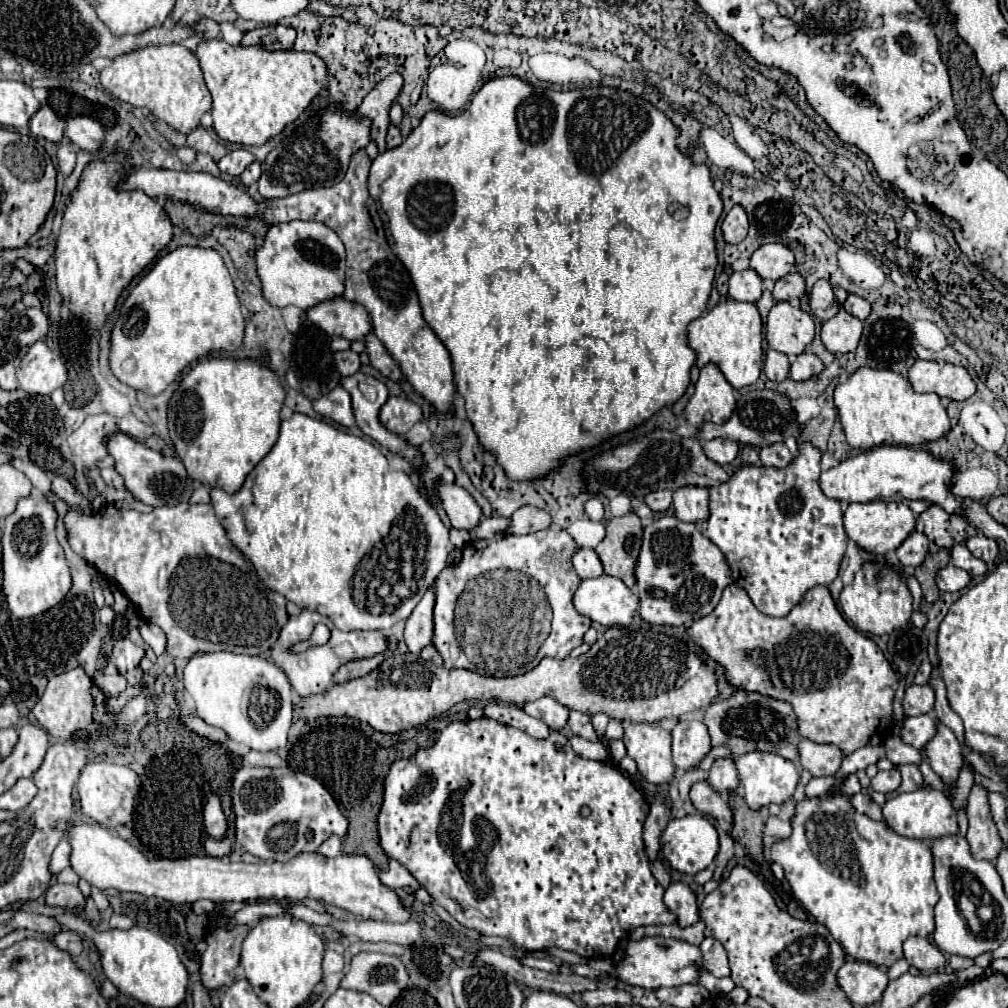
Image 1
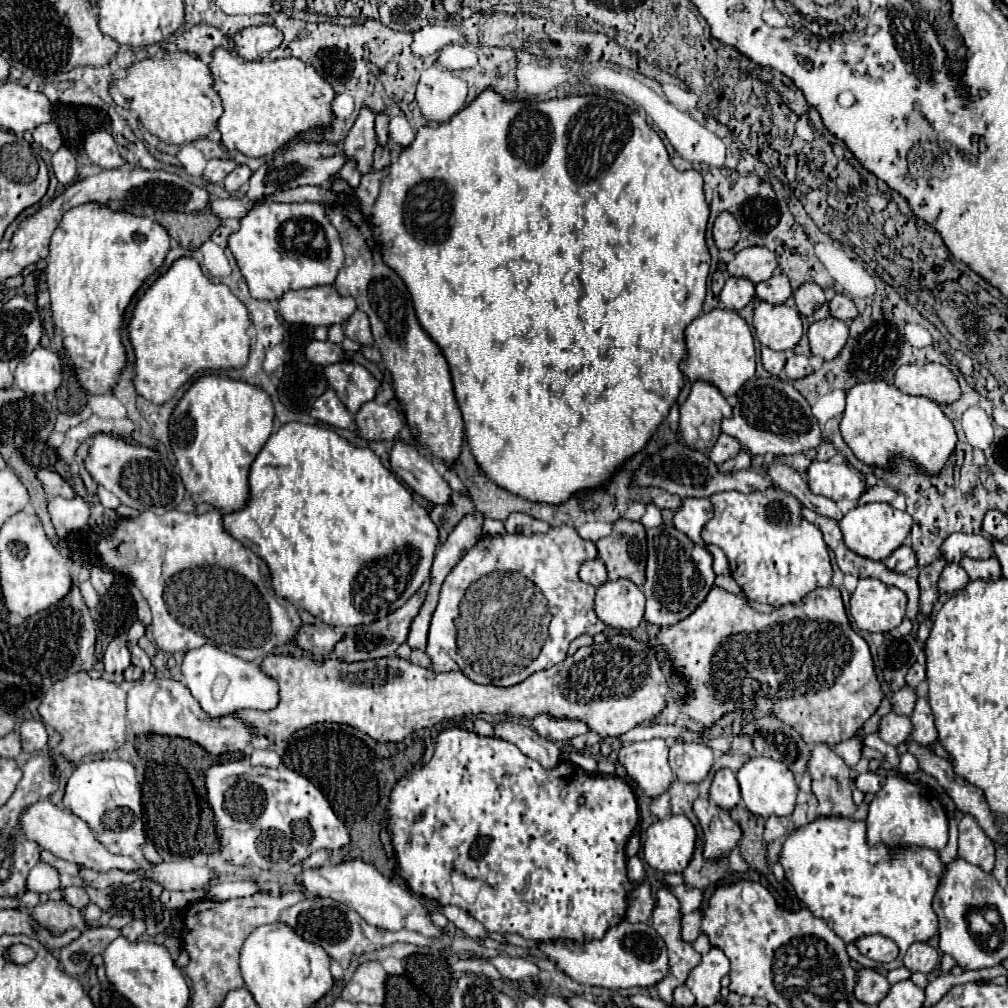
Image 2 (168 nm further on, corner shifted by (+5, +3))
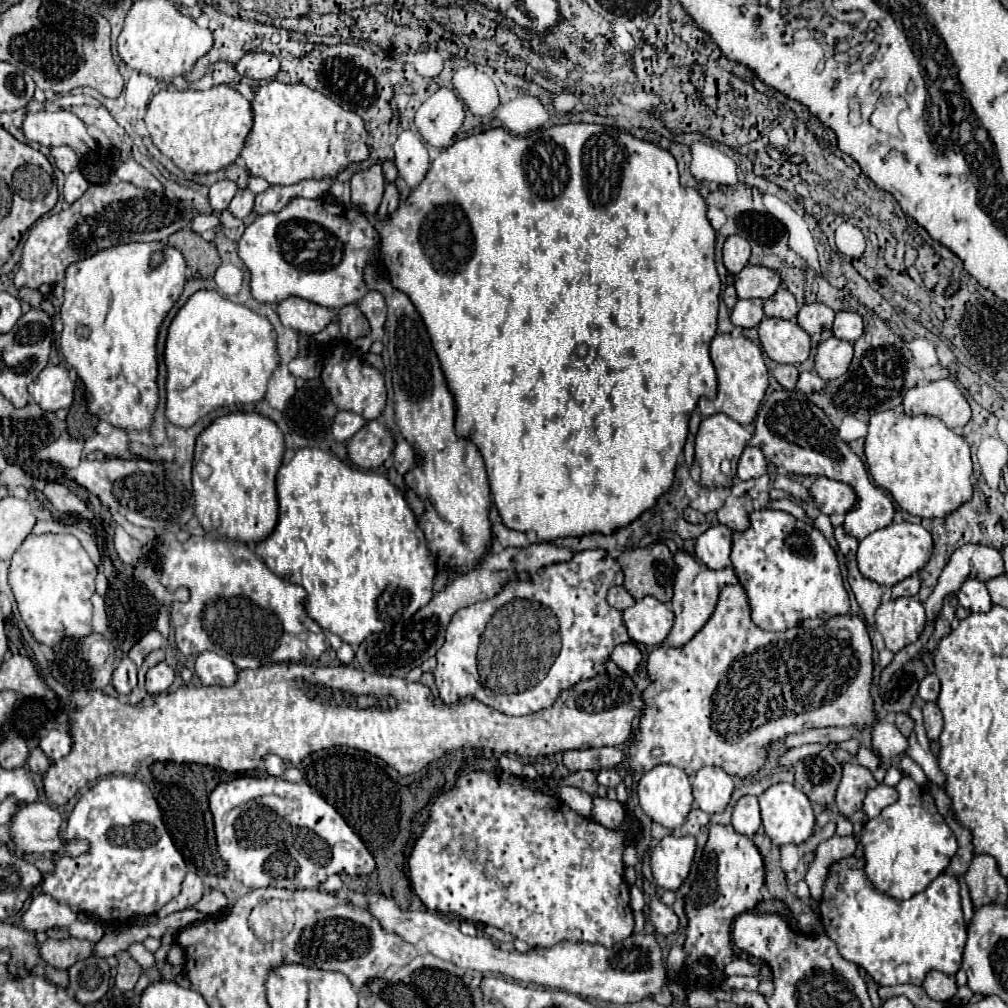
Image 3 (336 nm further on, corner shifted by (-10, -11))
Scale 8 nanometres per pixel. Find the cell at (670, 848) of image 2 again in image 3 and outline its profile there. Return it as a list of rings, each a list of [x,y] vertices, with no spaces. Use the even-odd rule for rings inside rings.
[[[663,837],[651,851],[653,885],[659,889],[675,891],[689,875],[695,855],[693,837]]]

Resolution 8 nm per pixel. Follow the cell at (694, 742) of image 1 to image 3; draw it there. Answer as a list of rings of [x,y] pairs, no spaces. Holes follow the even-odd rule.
[[[703,767],[691,785],[695,803],[705,813],[723,813],[735,787],[733,779],[719,767]]]

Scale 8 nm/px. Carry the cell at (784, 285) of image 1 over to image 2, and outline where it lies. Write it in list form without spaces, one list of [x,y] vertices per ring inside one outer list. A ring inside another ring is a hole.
[[[776,273],[772,275],[768,281],[758,283],[756,285],[756,297],[768,303],[784,303],[788,297],[792,297],[792,289],[790,289],[790,279],[784,273]]]

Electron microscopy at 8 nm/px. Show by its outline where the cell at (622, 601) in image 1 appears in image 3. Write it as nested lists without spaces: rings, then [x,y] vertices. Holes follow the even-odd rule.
[[[643,597],[633,607],[623,611],[625,625],[635,643],[661,645],[673,627],[673,611],[655,597]]]

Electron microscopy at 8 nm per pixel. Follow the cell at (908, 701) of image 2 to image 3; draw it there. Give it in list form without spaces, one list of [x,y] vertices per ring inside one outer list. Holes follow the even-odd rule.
[[[897,713],[897,717],[895,717],[895,725],[899,727],[899,731],[901,731],[905,737],[909,737],[909,733],[911,733],[913,727],[915,727],[913,719],[911,719],[907,713]]]

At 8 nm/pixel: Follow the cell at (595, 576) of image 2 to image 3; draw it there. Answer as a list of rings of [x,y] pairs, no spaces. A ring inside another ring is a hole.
[[[611,587],[607,599],[609,599],[609,605],[615,607],[617,611],[625,611],[627,607],[635,605],[635,599],[623,587]]]

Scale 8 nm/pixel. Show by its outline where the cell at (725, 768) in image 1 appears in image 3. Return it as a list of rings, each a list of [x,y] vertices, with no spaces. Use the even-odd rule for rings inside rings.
[[[741,797],[733,809],[733,827],[737,833],[745,837],[753,837],[761,829],[761,815],[759,815],[759,801],[757,797]]]

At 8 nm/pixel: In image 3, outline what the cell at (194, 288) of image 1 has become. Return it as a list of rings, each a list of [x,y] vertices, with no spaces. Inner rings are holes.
[[[197,291],[189,297],[185,307],[173,319],[167,343],[165,343],[165,363],[167,363],[167,419],[177,427],[193,427],[199,419],[209,415],[219,407],[257,403],[265,397],[267,381],[279,367],[279,355],[275,345],[273,325],[267,317],[251,311],[245,305],[235,305],[233,301],[221,297],[217,291]]]

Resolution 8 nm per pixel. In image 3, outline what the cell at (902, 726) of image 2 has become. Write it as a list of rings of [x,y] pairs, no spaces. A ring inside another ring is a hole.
[[[879,721],[871,731],[871,747],[885,761],[891,757],[899,757],[907,749],[907,737],[899,733],[895,723]]]

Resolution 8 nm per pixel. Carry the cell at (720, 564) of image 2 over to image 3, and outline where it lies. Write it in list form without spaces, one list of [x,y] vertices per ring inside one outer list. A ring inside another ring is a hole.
[[[715,525],[707,529],[695,543],[695,555],[707,569],[725,569],[731,567],[731,529]]]

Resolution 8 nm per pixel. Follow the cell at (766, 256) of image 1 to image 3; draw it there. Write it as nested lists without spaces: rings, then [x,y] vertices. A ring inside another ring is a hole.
[[[745,265],[739,275],[735,275],[735,289],[739,299],[769,299],[781,285],[777,271],[767,267]]]

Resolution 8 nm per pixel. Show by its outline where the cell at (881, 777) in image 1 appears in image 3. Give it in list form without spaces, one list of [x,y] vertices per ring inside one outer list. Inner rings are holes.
[[[879,783],[875,789],[871,789],[863,801],[863,813],[869,819],[875,819],[885,807],[889,807],[891,803],[897,801],[897,791],[893,787],[887,787],[883,783]]]

